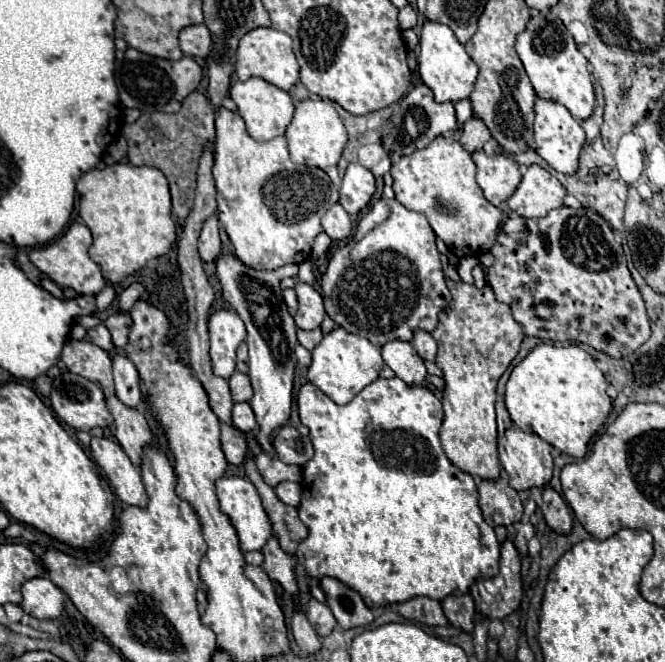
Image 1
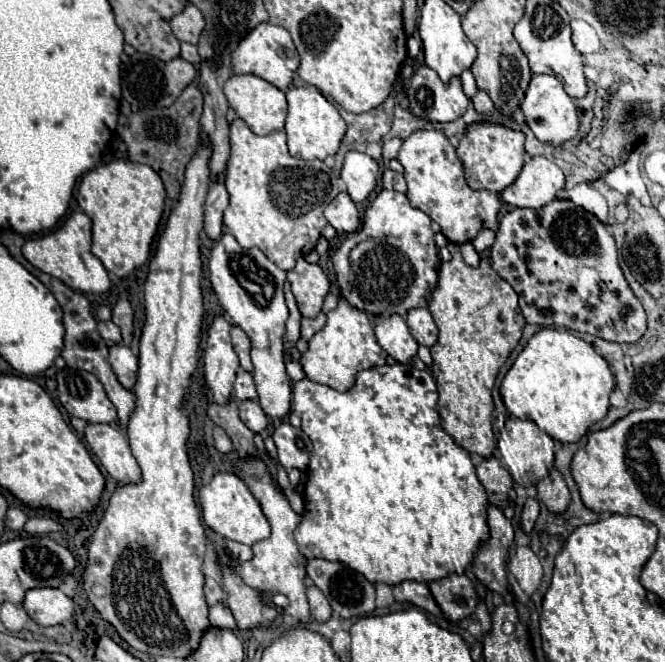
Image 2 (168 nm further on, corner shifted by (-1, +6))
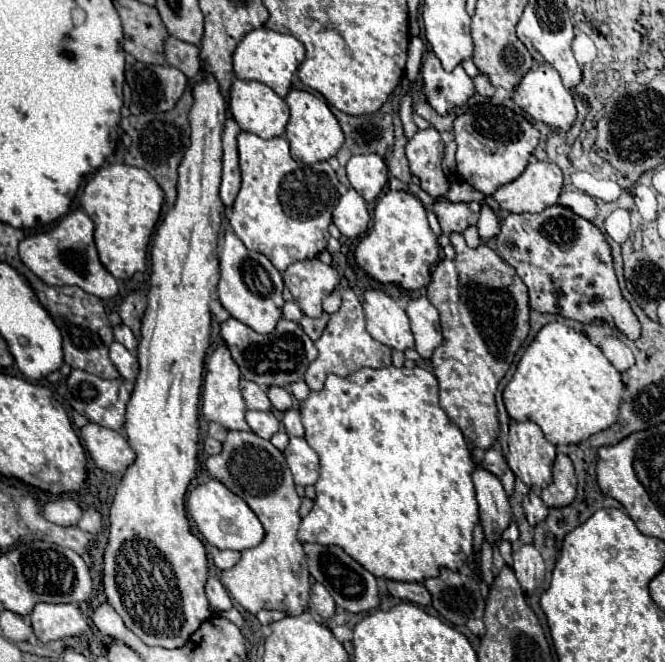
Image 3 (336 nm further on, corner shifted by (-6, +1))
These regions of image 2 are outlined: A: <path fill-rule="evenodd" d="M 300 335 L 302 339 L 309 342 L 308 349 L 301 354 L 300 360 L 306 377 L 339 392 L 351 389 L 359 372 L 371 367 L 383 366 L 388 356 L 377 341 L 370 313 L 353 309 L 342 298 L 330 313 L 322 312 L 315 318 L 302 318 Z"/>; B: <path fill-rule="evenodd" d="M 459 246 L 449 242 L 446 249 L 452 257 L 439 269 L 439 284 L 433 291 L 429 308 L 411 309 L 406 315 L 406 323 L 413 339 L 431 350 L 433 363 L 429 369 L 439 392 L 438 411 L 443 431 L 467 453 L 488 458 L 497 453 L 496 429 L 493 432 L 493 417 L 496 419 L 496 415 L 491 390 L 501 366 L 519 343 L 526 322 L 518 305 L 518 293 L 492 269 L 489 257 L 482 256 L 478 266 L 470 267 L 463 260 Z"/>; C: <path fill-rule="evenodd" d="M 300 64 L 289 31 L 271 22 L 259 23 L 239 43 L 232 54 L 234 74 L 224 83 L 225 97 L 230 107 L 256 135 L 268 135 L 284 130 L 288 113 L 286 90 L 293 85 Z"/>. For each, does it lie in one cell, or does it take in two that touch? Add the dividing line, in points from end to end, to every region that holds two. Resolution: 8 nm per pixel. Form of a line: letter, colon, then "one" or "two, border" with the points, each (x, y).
A: two, border (326, 314), (325, 324), (309, 341)
B: two, border (428, 308), (437, 330), (436, 340), (429, 347)
C: two, border (234, 74), (256, 74), (285, 92)

